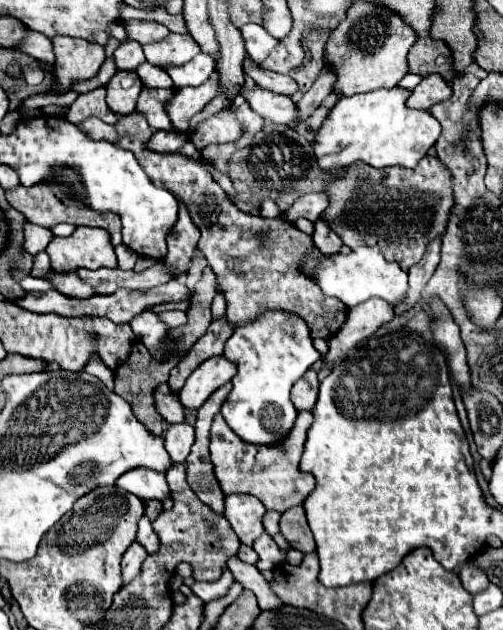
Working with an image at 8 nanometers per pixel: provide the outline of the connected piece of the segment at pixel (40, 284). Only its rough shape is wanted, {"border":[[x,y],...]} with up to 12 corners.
{"border":[[26,275],[20,283],[26,291],[54,289],[48,279]]}

